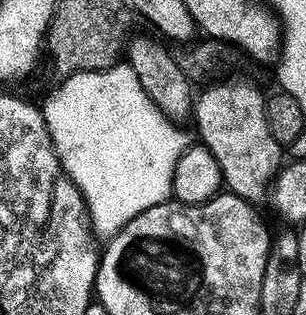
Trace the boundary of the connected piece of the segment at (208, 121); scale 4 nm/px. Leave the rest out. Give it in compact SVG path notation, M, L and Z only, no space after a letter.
M248 81L208 83L199 90L194 101L194 122L199 144L205 145L218 159L220 176L227 192L236 193L244 201L260 203L270 193L270 186L282 168L282 146L270 135L264 107L265 94L260 94Z

